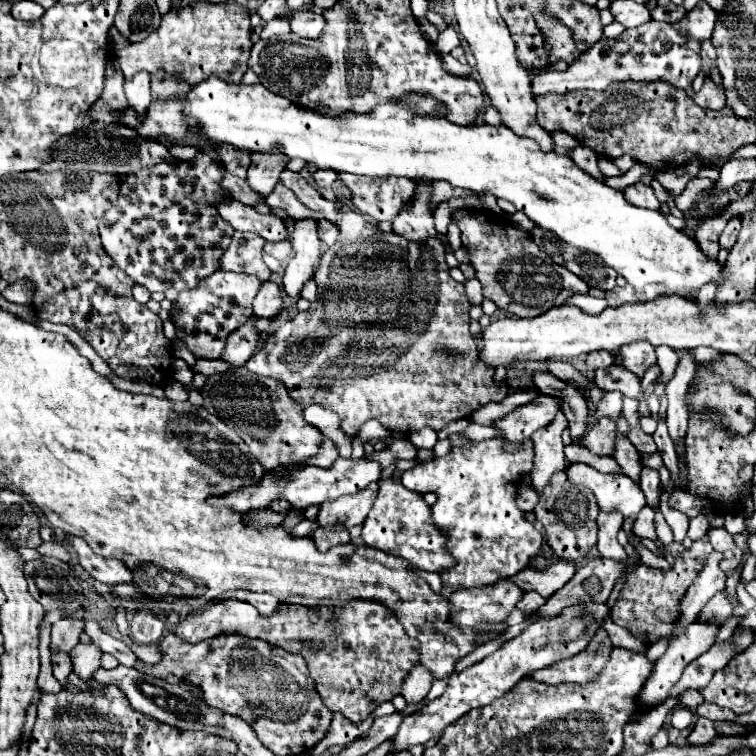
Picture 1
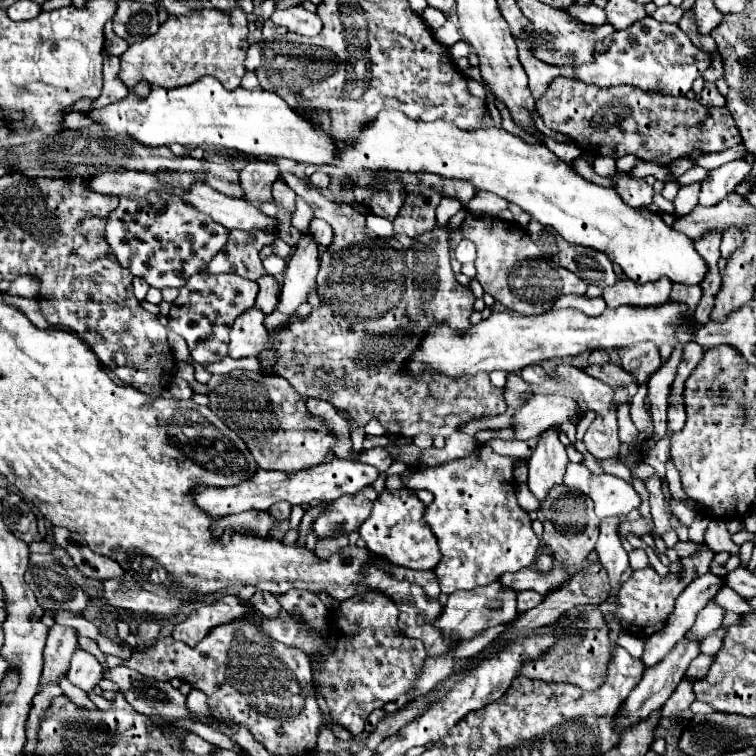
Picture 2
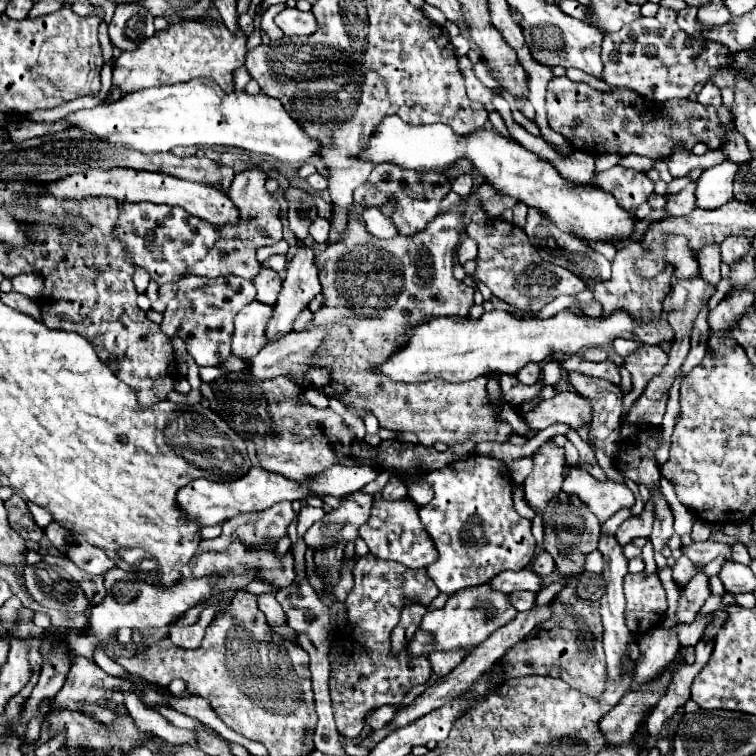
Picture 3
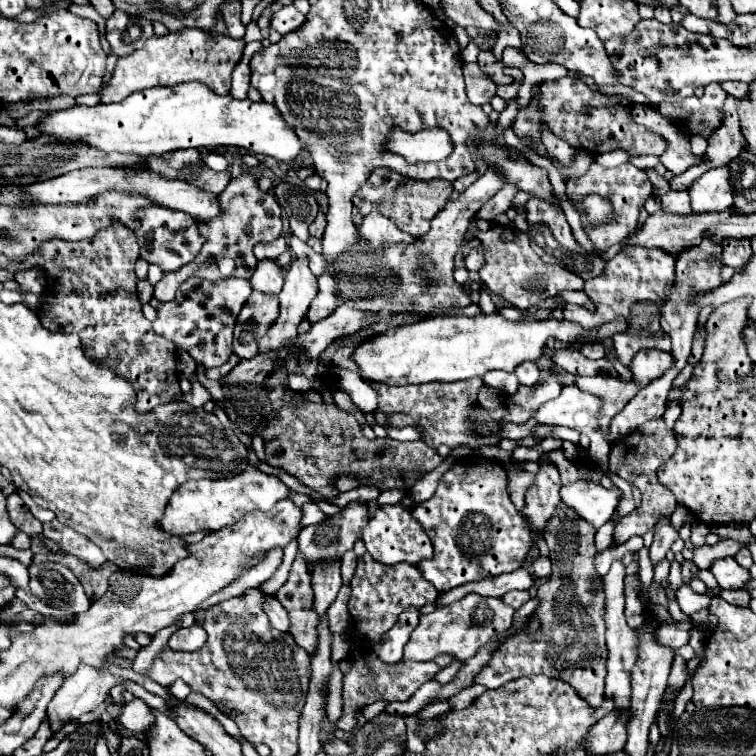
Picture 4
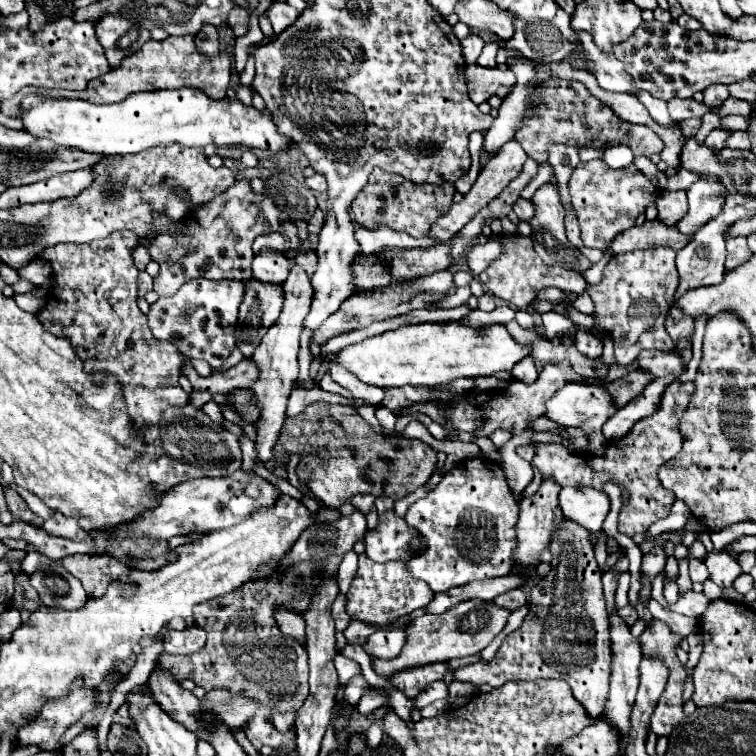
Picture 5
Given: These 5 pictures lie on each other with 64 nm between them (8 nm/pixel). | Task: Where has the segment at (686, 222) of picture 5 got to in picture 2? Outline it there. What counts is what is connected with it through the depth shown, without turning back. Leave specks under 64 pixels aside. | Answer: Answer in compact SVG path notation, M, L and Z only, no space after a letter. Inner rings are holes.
M744 160L726 162L720 168L714 168L708 172L706 180L702 180L700 190L700 204L702 206L716 206L722 202L728 194L734 192L734 186L740 184L752 170L752 164Z

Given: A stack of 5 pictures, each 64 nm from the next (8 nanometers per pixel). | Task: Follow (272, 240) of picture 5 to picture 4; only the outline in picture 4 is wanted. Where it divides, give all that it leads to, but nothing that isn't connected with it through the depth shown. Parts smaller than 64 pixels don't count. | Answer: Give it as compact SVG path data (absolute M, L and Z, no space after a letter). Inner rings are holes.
M282 236L276 238L274 242L264 242L264 244L254 246L254 254L256 254L258 260L262 260L262 258L278 258L286 250L288 250L288 244L286 244L286 240Z

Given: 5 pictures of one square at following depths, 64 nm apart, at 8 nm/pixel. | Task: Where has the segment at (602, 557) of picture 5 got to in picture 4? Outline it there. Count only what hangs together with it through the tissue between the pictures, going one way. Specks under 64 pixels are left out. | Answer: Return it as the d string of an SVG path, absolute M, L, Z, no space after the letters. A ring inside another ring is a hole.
M606 522L598 532L596 532L596 550L598 552L604 552L610 548L612 544L612 534L614 534L614 524L612 522Z

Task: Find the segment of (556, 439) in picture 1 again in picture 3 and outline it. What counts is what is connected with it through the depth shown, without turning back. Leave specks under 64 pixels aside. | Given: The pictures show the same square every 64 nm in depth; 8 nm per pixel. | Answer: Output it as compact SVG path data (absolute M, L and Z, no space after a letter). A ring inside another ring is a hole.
M552 442L542 444L538 454L534 456L534 470L524 480L524 494L530 508L542 514L546 506L558 498L564 480L562 466L564 466L564 448L558 448Z

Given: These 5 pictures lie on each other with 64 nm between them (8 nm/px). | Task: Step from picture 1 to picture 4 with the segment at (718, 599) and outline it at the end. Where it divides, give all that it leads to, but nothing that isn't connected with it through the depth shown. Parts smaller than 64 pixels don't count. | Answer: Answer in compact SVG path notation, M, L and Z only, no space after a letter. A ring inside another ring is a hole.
M680 622L676 626L670 626L670 624L658 624L654 630L652 630L652 636L656 642L660 642L662 646L668 646L672 650L678 650L680 646L688 644L688 632L694 624L692 622Z

